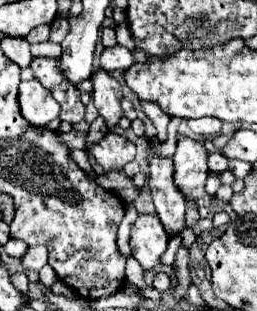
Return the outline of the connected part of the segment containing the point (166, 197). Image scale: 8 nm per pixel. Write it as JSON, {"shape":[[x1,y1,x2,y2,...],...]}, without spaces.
{"shape":[[149,147,149,189,153,195,153,203,157,207,157,217,165,227,169,237,181,235,185,231,185,199,181,199,181,191,173,185,173,161,159,159]]}

